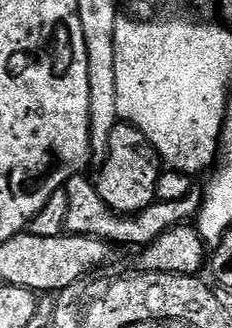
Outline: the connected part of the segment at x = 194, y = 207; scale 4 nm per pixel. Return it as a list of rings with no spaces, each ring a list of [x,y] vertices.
[[[85,173],[72,176],[64,189],[68,196],[68,220],[66,230],[72,234],[92,236],[96,240],[118,246],[135,246],[141,248],[152,244],[164,232],[168,232],[177,226],[185,226],[193,223],[202,210],[204,194],[201,189],[191,189],[190,195],[184,200],[172,200],[171,202],[154,201],[151,206],[144,208],[139,214],[117,214],[104,200],[100,200],[100,192],[93,181],[86,179]]]

